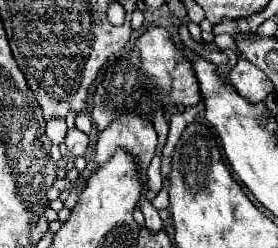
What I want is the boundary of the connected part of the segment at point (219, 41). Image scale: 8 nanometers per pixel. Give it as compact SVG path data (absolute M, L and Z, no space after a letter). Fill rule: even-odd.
M228 34L217 35L214 37L213 42L220 49L222 49L222 50L230 49L233 52L235 52L236 54L238 54L239 56L241 56L241 54L237 51L236 44L235 44L235 41L232 36L230 36Z

